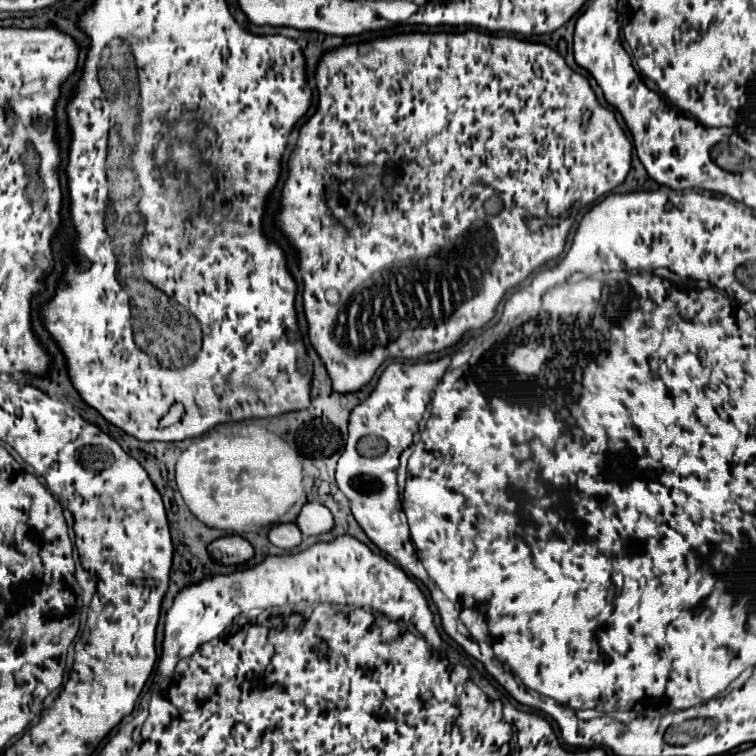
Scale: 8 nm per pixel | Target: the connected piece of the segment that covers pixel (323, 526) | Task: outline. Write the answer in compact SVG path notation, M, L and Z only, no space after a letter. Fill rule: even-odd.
M307 502L303 504L295 524L299 526L299 530L307 536L317 536L323 532L329 532L333 528L333 516L331 512L319 504L319 502Z

